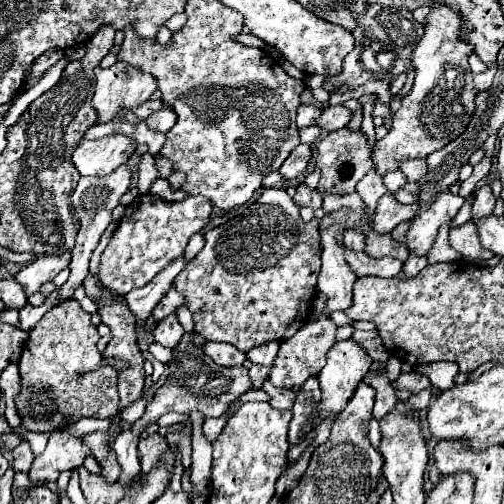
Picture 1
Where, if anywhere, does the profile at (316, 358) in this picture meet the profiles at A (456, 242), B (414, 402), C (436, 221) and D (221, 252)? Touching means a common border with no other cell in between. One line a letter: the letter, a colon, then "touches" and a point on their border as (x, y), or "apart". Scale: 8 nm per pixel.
A: apart
B: apart
C: apart
D: touches (296, 331)

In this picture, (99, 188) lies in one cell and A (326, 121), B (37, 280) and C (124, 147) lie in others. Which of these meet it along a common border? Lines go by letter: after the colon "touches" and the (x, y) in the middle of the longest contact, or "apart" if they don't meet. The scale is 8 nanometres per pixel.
A: apart
B: touches (70, 259)
C: touches (104, 175)

